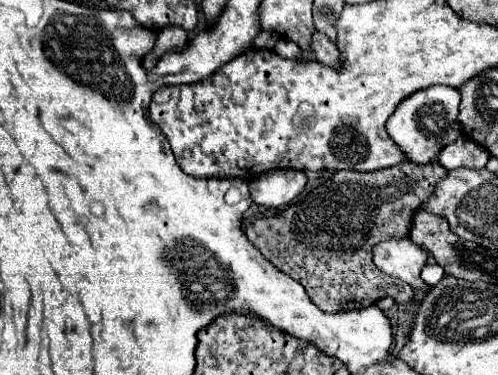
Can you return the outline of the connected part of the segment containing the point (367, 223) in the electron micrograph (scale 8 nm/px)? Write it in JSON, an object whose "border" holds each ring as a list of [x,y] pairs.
{"border":[[[407,161],[387,167],[383,171],[373,173],[357,173],[357,171],[337,171],[331,179],[327,179],[321,187],[313,189],[305,199],[289,205],[279,215],[261,217],[253,225],[247,227],[249,241],[261,249],[261,253],[283,273],[293,277],[295,281],[305,285],[307,295],[321,311],[345,311],[345,309],[363,309],[389,295],[397,303],[407,305],[413,301],[411,285],[402,282],[387,273],[379,271],[371,259],[371,245],[393,239],[407,237],[411,227],[411,213],[419,209],[419,205],[431,195],[431,189],[447,175],[437,161],[431,165],[411,165]]]}

